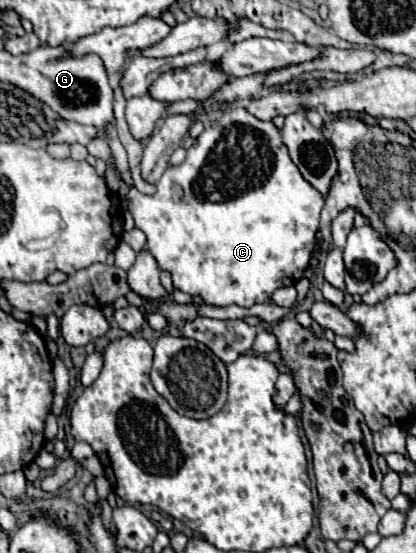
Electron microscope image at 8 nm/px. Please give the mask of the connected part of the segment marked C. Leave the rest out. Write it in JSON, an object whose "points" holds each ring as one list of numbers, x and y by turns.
{"points":[[243,106,237,108,229,108,221,114,219,120,209,122,205,126,205,130,199,134,199,138,195,140,195,144,187,150,185,160,179,166,169,166,161,180,157,182,157,192,153,196,145,196,141,192,137,192,135,186,129,186,127,196,119,196,123,210,129,210,135,226,147,236,147,248,151,250,151,254,155,256,159,268,165,270,173,276,173,286,179,288,181,292,187,292,191,296,201,296,207,304,211,306,229,306,229,304,237,304,243,308,249,308,253,304,259,302,269,302,271,294,281,288,281,286,293,286,297,280,301,280,303,270,307,268,309,260,311,260,311,252,315,246,315,232,319,228,319,214,323,210,323,196,319,194,319,190,315,190,301,174,299,168,291,162,287,148,283,146,281,140,281,132,279,128,273,126,273,122,263,122,259,118,255,118,253,114,249,114]]}

